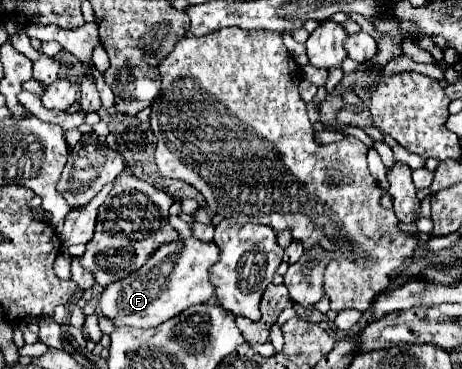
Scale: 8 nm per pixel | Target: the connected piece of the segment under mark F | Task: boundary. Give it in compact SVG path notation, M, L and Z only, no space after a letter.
M177 237L175 241L161 245L137 273L107 285L99 301L99 313L113 319L115 327L129 325L149 329L175 317L175 313L181 313L193 303L207 303L215 295L209 281L209 269L219 261L219 255L215 241L207 243L197 237Z

